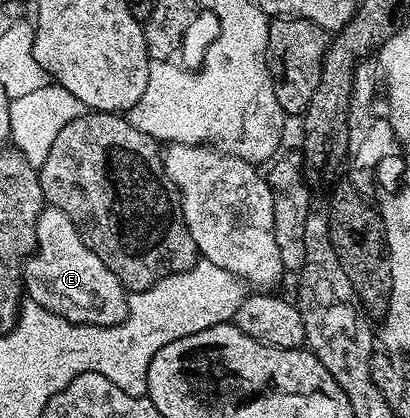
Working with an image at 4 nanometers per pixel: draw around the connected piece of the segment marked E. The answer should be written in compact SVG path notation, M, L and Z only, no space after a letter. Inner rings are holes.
M44 207L41 208L34 222L34 228L36 228L36 233L34 229L34 252L22 265L22 285L26 290L27 300L46 307L52 313L62 315L67 321L72 321L76 325L117 325L122 323L128 317L129 294L122 282L108 270L106 263L102 263L102 259L98 259L96 252L80 240L76 225L70 218L60 209Z

